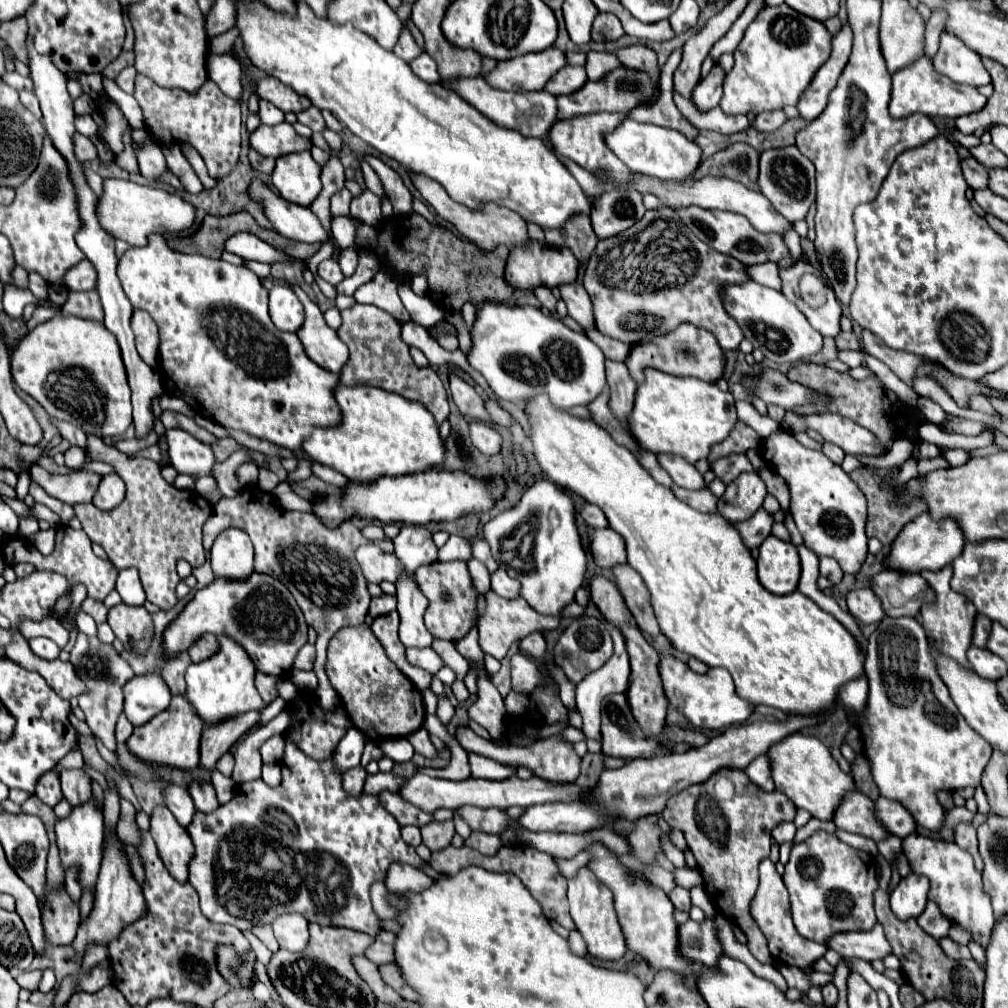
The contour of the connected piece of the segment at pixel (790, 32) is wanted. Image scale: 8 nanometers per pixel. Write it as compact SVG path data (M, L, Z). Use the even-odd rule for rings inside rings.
M785 3L779 7L761 9L757 13L757 17L745 29L745 37L735 51L735 65L725 77L723 97L721 97L719 107L727 115L737 115L737 113L745 115L749 111L757 115L763 111L781 109L783 105L795 105L799 95L807 89L809 81L813 79L815 71L829 59L831 45L833 45L833 33L829 33L821 21L801 15L801 13L793 11L791 7L787 7Z

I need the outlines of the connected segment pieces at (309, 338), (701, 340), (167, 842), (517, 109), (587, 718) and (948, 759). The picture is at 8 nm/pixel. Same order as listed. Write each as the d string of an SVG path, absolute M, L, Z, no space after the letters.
M289 285L289 287L295 291L295 295L299 297L299 301L305 307L305 325L297 331L297 337L301 339L305 353L319 367L333 371L333 373L339 373L349 357L347 345L337 337L335 329L331 329L325 323L323 313L309 299L309 295L299 285Z
M683 325L683 327L677 327L677 331L669 331L667 335L661 335L657 339L633 345L629 357L625 359L625 365L629 369L629 375L635 379L635 383L643 381L643 371L647 367L659 369L663 373L677 375L677 377L697 377L701 381L715 383L723 375L725 355L721 347L717 347L717 341L713 339L713 335L693 325Z
M157 807L151 815L151 835L157 843L159 855L167 871L179 881L189 881L189 861L193 859L193 841L187 835L187 829L177 823L173 813L167 807Z
M481 75L469 77L469 79L463 79L463 77L461 79L449 79L449 81L441 79L439 83L445 85L449 91L455 91L457 95L461 95L479 113L483 113L485 117L489 117L497 125L509 127L509 129L517 129L523 137L545 137L547 129L553 127L553 123L557 121L557 101L555 101L555 95L551 95L545 89L529 91L529 93L499 91L499 89L489 87Z
M611 627L615 655L593 675L587 675L581 683L577 683L577 709L583 717L583 731L587 739L601 739L599 731L599 711L601 699L609 693L627 691L629 679L629 655L625 647L625 637L619 627Z
M885 617L879 623L877 631L869 637L867 643L865 675L869 679L869 703L865 723L861 723L859 731L863 733L865 755L871 761L873 779L883 797L905 803L905 807L909 805L909 811L921 827L929 831L939 831L945 823L945 809L939 805L935 791L977 787L993 749L967 725L965 717L955 707L947 685L937 673L937 665L929 651L927 637L919 619Z

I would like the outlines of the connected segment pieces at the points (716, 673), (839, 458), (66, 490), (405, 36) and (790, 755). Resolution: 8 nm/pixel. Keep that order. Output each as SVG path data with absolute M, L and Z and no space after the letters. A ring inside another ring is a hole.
M661 655L659 673L669 705L677 713L687 717L695 729L723 729L733 723L743 723L753 711L753 705L735 693L733 679L729 679L729 671L721 667L709 669L707 673L695 673L681 659L673 655Z
M823 443L823 453L825 453L833 463L837 463L837 465L843 463L845 453L843 453L843 449L839 449L837 445L833 445L833 443Z
M33 465L31 481L43 487L49 495L61 499L63 503L77 505L93 499L101 475L91 471L75 471L75 473L59 475L59 473L45 471L41 465Z
M403 23L403 31L401 31L401 37L397 41L397 45L393 47L393 53L405 61L411 61L415 59L417 55L421 55L421 47L415 43L415 37L411 35L409 31L409 25Z
M797 731L775 743L767 755L773 761L773 781L777 791L783 791L797 809L805 809L821 821L831 821L843 797L857 789L853 775L841 771L829 749L815 737L807 737Z

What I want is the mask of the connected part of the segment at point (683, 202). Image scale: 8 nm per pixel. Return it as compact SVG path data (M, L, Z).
M635 175L631 187L635 187L639 193L653 193L661 199L663 205L667 207L687 207L687 205L699 205L705 209L721 209L721 211L731 211L731 213L739 213L743 217L749 219L749 223L759 231L759 233L777 233L777 235L785 235L789 229L793 229L793 223L789 223L783 215L779 215L773 205L769 203L769 199L765 199L765 195L757 193L757 191L749 191L747 187L741 187L741 183L733 183L729 179L701 179L697 183L693 183L693 179L685 179L685 181L659 181L653 177L645 177L645 175Z

